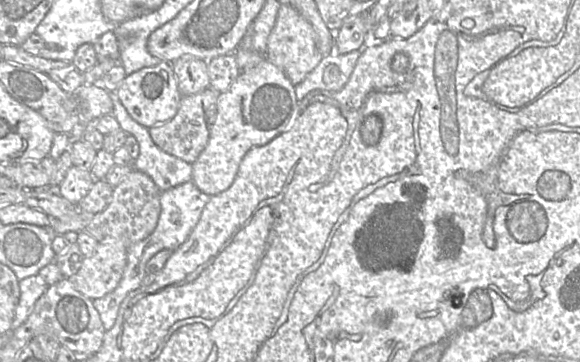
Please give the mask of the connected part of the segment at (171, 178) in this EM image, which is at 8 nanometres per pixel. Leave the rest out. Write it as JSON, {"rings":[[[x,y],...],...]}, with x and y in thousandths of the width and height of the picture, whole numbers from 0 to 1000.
{"rings":[[[193,257],[193,265],[197,290],[193,318],[203,334],[209,356],[219,370],[229,376],[240,398],[240,428],[234,442],[229,442],[231,461],[228,461],[228,467],[253,481],[279,530],[302,519],[321,503],[328,503],[331,497],[331,453],[279,417],[264,392],[257,370],[257,356],[229,331],[214,293],[198,268],[197,257]]]}

